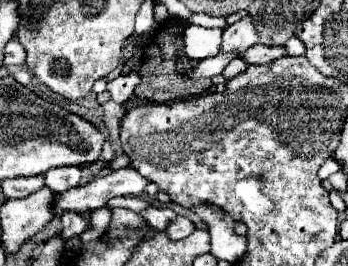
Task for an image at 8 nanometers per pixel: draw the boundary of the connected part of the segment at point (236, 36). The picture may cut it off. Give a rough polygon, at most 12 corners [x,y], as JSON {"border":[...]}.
{"border":[[251,16],[223,32],[219,52],[243,56],[259,42]]}

